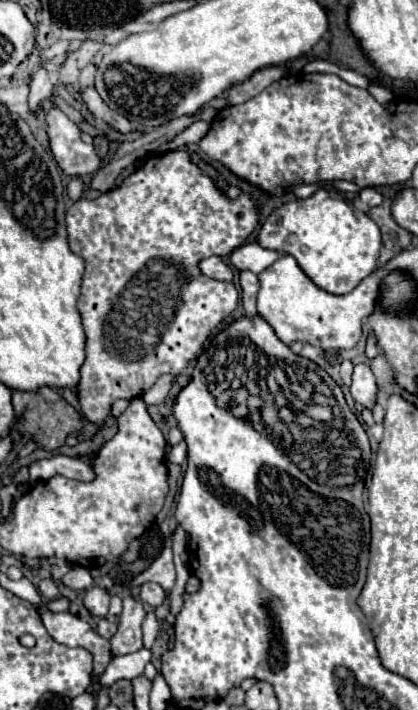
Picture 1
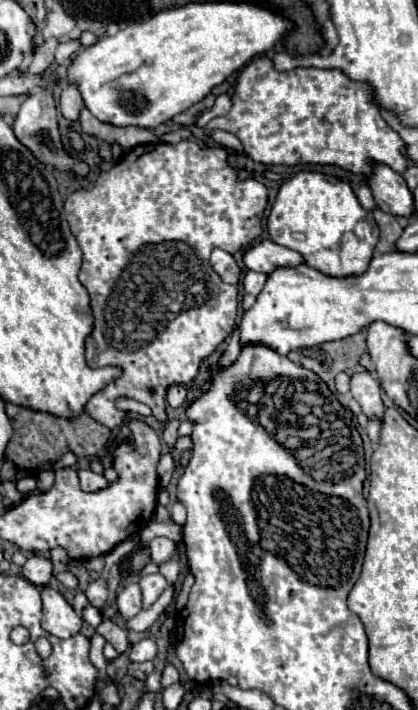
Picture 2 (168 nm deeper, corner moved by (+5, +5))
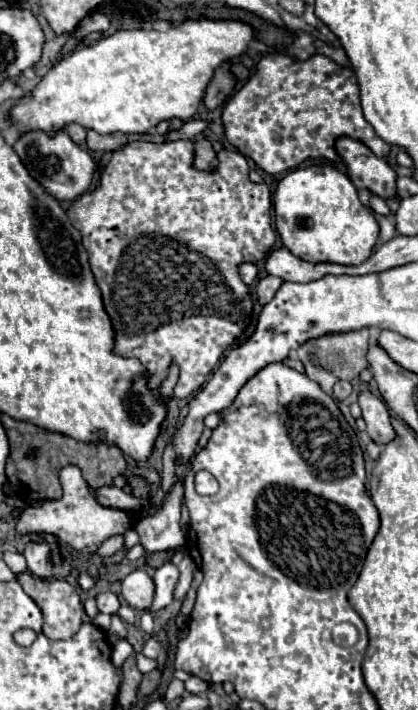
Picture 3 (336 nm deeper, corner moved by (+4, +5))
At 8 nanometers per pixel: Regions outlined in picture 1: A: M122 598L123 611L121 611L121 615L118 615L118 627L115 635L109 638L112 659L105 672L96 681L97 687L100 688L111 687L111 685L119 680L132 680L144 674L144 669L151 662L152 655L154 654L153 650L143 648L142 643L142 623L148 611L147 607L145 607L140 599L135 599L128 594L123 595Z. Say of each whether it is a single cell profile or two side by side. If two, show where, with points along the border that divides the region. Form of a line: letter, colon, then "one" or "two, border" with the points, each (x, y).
A: two, border (142, 648), (126, 654), (112, 656)

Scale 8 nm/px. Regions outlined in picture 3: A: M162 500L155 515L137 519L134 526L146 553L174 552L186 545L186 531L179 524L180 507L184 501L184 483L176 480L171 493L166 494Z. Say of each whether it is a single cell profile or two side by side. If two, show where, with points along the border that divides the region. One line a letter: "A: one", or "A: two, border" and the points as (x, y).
A: one

